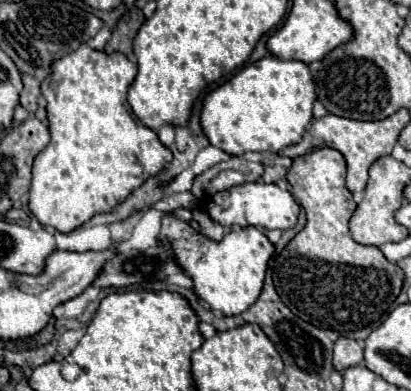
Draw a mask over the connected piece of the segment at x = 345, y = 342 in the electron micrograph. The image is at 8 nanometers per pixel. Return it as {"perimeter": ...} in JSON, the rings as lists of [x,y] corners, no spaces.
{"perimeter":[[[338,337],[338,341],[334,343],[334,369],[342,371],[354,365],[360,365],[364,361],[362,355],[362,347],[348,337]]]}

